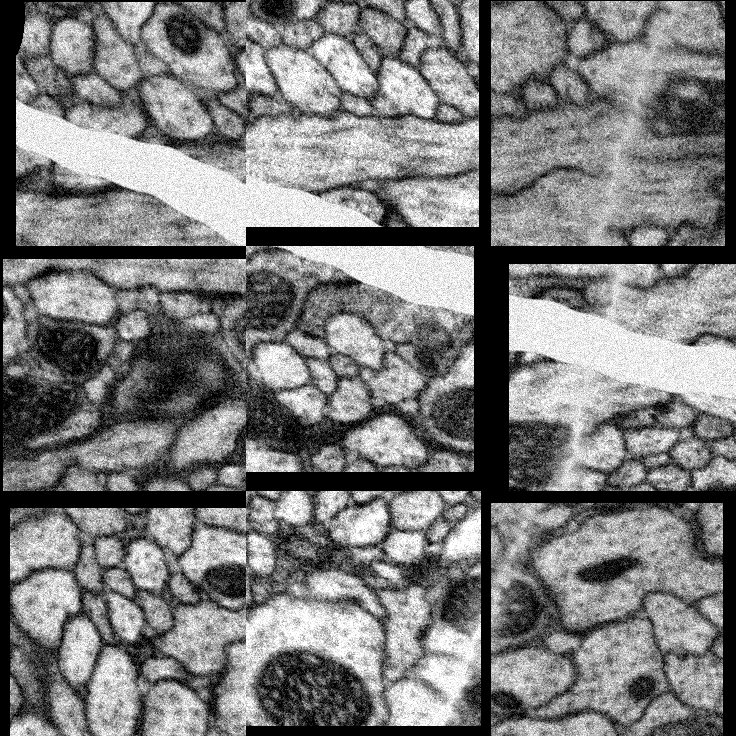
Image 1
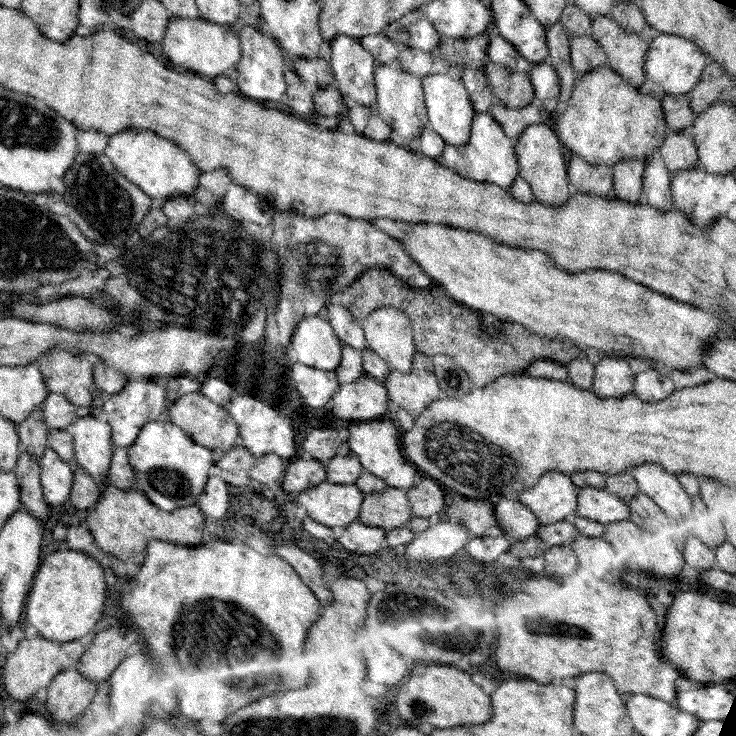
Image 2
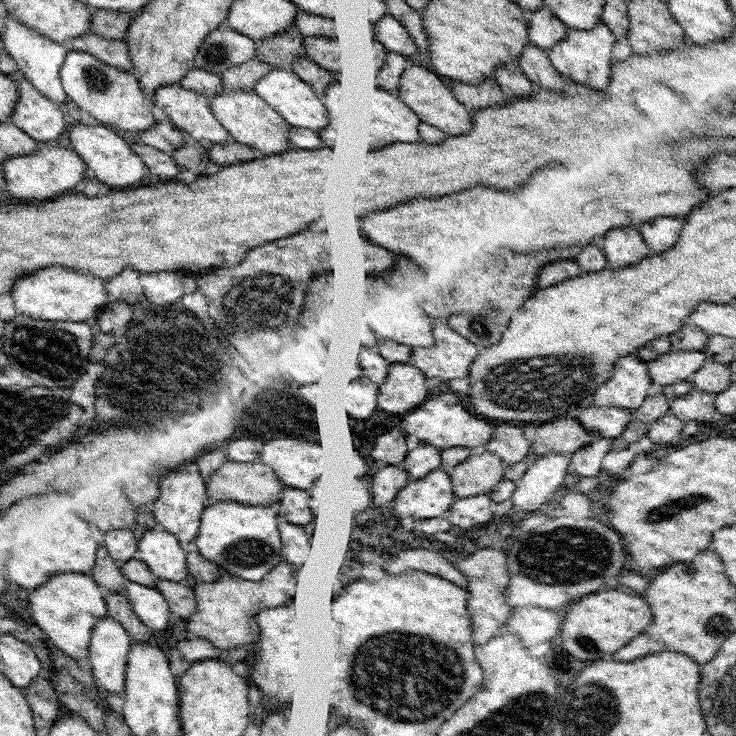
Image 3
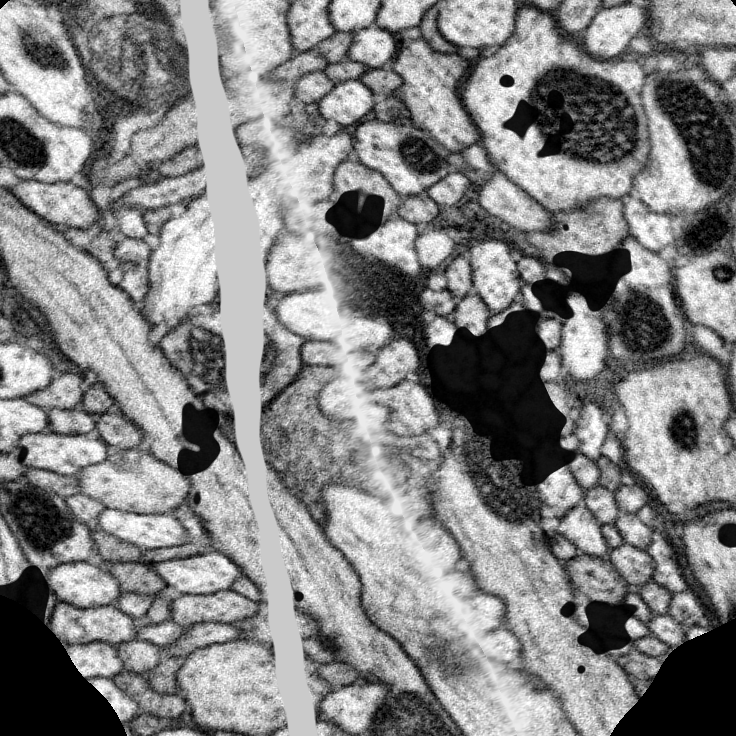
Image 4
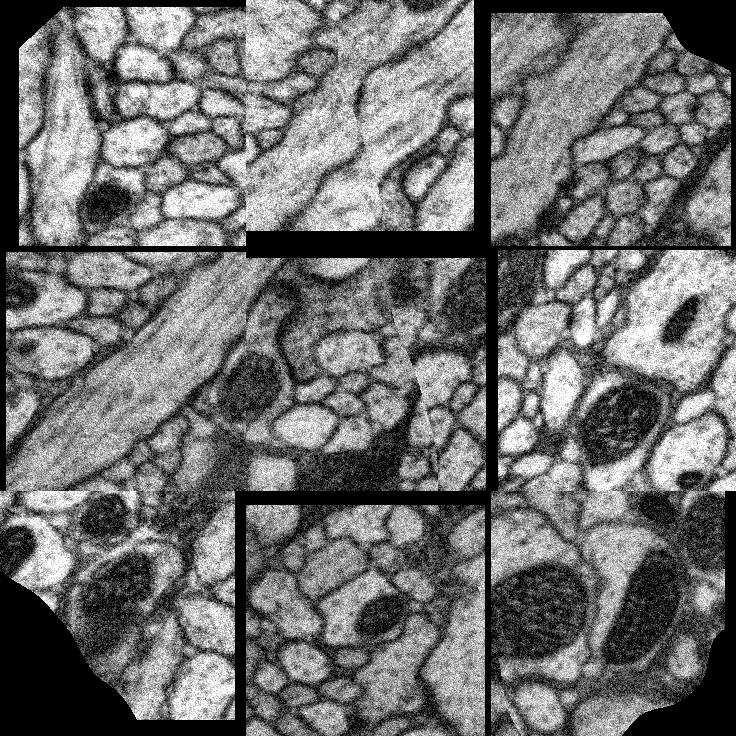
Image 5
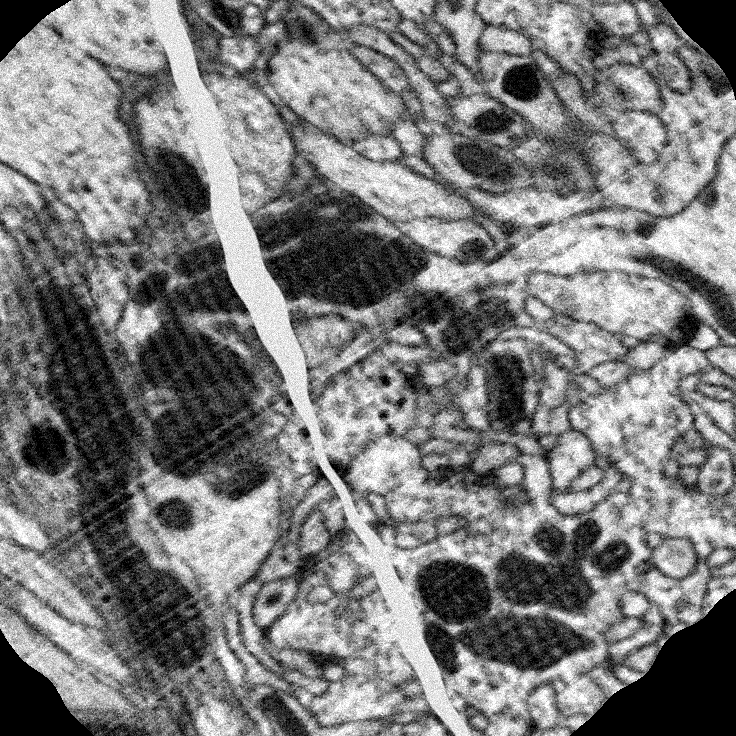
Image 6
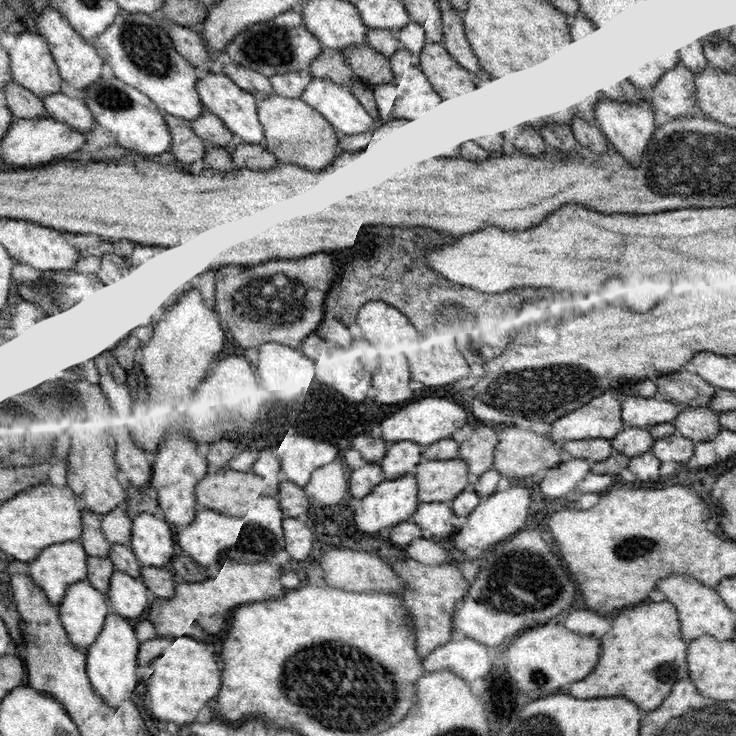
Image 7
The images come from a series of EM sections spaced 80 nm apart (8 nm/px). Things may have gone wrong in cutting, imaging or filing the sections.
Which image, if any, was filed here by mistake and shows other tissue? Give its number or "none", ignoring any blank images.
6

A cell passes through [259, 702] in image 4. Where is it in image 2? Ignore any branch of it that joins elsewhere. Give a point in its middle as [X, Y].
[607, 122]

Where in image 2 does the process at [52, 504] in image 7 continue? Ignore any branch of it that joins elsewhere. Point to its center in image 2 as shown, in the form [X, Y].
[16, 393]

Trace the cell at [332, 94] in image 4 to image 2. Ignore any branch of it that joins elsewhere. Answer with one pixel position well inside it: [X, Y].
[93, 438]

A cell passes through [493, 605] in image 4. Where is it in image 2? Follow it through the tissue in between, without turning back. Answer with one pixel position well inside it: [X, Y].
[614, 379]

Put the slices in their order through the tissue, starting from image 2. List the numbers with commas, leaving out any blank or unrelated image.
2, 3, 1, 5, 7, 4

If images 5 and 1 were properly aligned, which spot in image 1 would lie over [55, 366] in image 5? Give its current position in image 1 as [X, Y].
[167, 121]

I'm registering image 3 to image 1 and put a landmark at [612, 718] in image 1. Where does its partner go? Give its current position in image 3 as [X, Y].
[685, 659]

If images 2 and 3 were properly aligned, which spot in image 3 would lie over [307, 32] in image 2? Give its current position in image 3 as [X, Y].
[132, 101]

